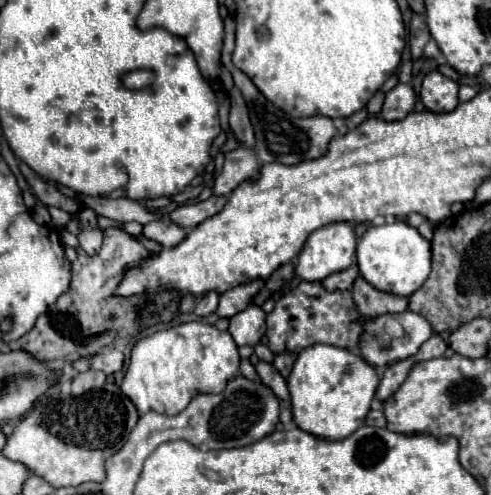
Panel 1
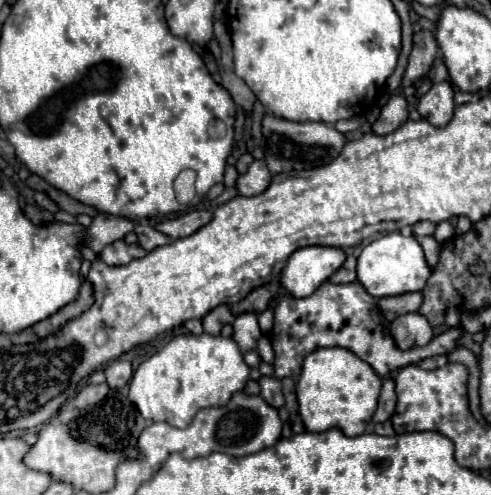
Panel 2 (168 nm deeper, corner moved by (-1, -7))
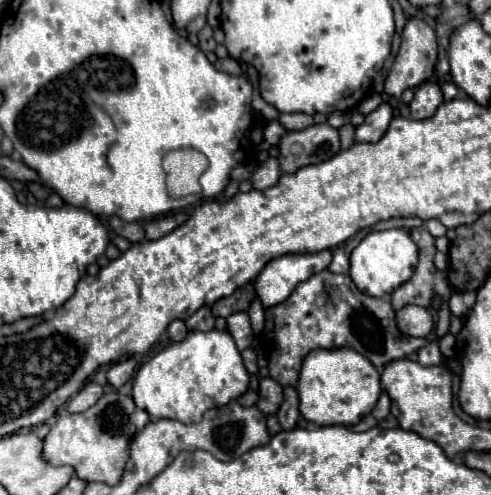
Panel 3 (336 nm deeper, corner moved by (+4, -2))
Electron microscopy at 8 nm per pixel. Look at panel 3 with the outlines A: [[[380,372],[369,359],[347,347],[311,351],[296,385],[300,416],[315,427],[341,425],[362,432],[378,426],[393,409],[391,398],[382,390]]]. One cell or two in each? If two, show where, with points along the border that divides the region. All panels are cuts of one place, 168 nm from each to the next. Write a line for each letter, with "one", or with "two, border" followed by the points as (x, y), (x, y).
A: two, border (382, 390), (371, 410), (349, 427)

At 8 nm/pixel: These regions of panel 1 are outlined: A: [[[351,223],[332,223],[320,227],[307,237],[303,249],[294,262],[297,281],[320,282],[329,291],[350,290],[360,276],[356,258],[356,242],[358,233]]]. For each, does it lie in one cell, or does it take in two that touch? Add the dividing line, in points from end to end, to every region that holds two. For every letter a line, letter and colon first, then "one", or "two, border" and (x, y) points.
A: two, border (354, 261), (343, 270), (328, 274), (319, 281)

